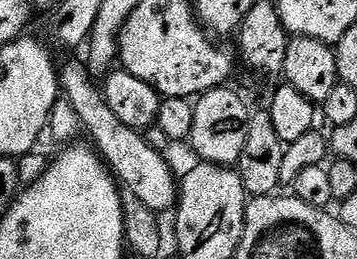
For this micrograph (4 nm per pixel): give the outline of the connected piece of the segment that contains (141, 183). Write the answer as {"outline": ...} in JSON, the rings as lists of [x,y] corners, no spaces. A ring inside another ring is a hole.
{"outline":[[[61,63],[59,67],[59,87],[64,98],[78,114],[84,134],[89,134],[88,142],[92,144],[98,155],[104,159],[115,179],[122,188],[135,193],[149,211],[161,213],[174,206],[179,194],[179,179],[169,168],[166,156],[156,151],[145,139],[144,134],[119,121],[115,113],[105,104],[105,97],[100,86],[95,84],[94,76],[90,75],[88,66],[81,63]]]}

